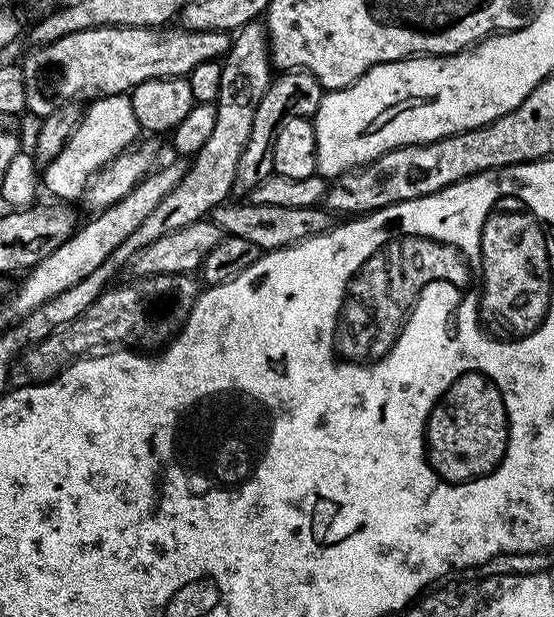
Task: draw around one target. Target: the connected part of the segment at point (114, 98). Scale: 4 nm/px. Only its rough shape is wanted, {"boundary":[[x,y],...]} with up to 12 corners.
{"boundary":[[129,96],[91,100],[40,181],[81,198],[87,181],[139,140]]}

